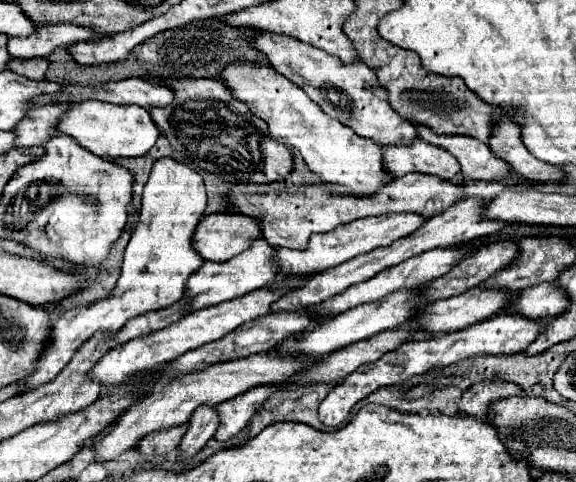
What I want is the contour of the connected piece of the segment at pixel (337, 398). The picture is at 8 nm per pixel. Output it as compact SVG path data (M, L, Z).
M496 314L496 316L488 318L488 320L472 324L468 328L464 328L464 330L458 330L458 332L432 336L432 338L410 340L410 342L402 344L400 348L396 348L394 352L388 352L378 362L360 366L362 372L356 370L350 376L346 376L344 382L336 384L330 390L330 394L322 400L320 408L318 408L320 420L326 426L340 426L342 420L348 416L348 412L352 410L352 406L358 400L366 398L368 394L376 392L382 386L404 384L412 376L432 372L432 370L442 370L442 368L446 368L450 364L456 364L460 360L480 356L480 354L516 354L516 352L522 352L538 336L540 330L542 330L542 324L536 322L536 320L526 320L526 318L514 316L514 314L510 314L510 316L508 314Z

